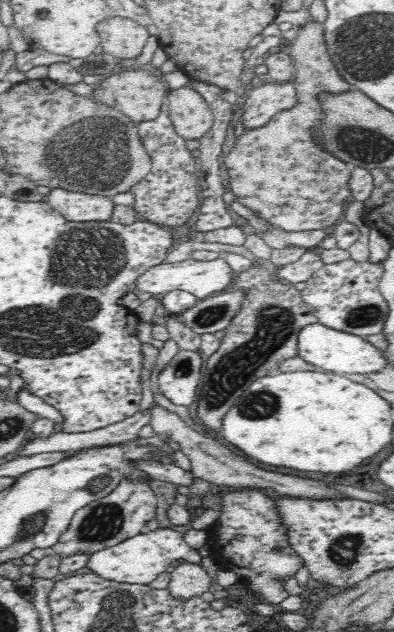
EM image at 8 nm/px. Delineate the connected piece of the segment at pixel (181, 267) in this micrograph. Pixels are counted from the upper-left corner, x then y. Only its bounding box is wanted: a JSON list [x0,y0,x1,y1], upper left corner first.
[134,256,232,300]

